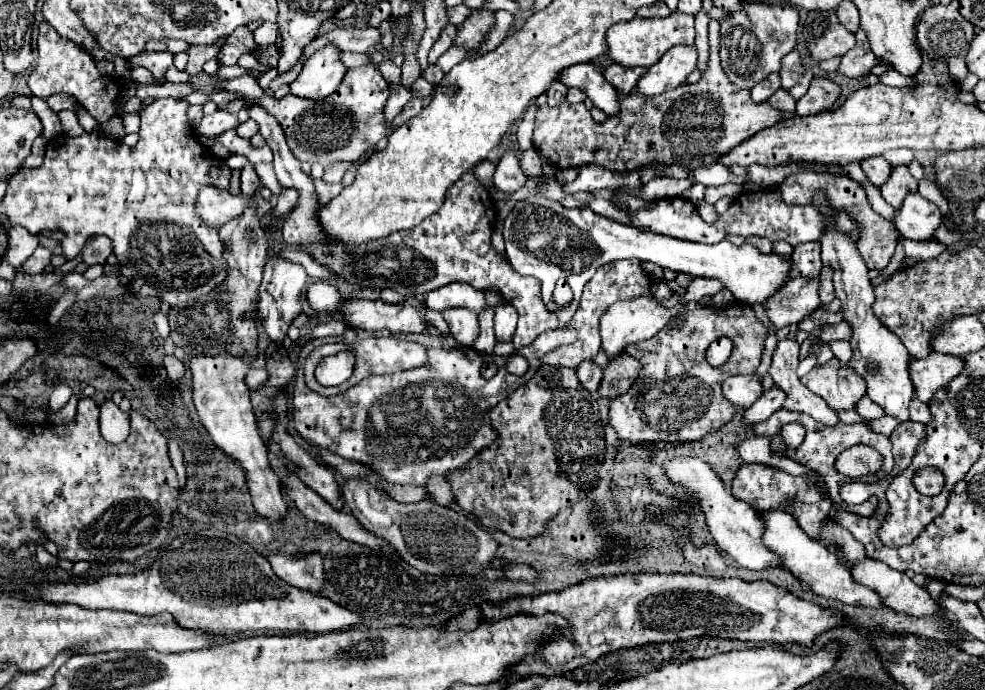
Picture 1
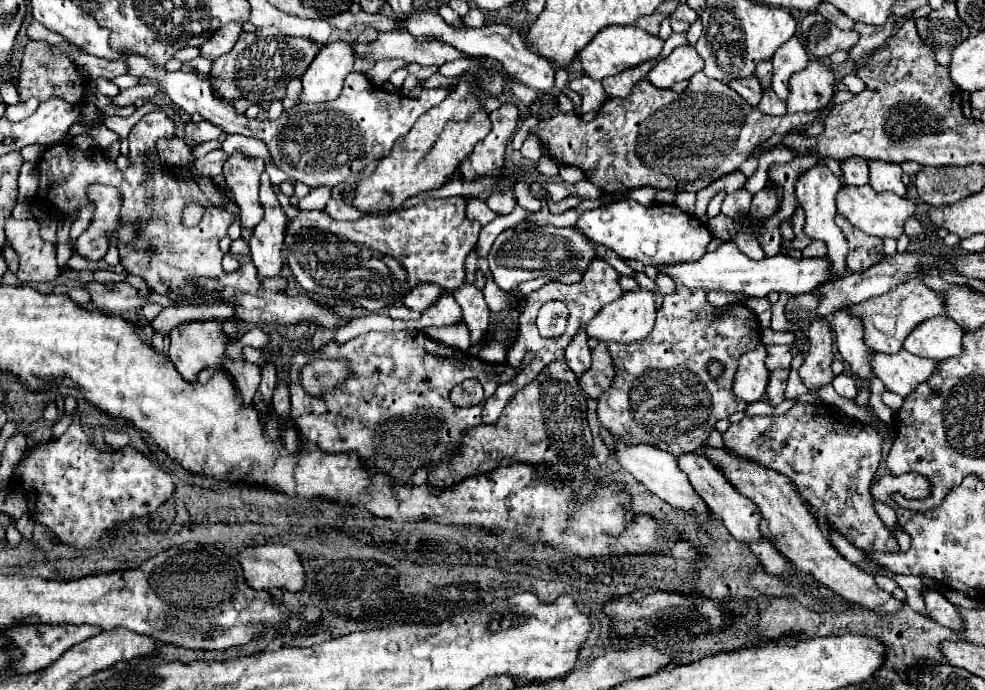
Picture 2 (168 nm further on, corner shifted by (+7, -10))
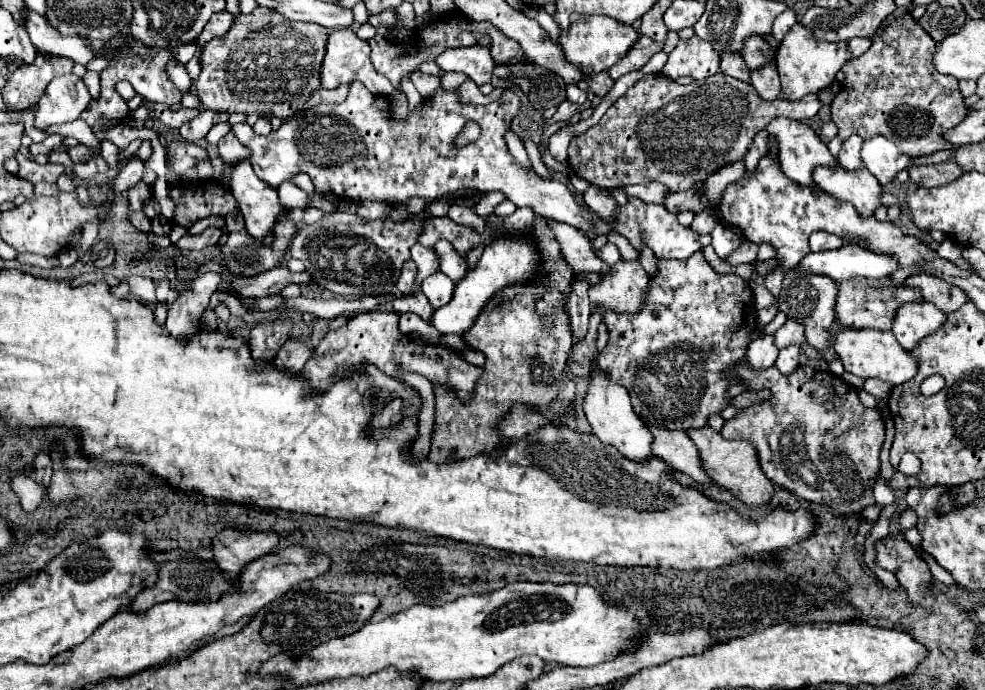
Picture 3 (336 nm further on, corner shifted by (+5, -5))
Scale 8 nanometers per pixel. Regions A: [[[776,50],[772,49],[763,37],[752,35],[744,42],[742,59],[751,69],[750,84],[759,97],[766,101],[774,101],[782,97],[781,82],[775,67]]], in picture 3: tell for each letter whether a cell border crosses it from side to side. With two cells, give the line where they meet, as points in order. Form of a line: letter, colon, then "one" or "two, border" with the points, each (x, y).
A: two, border (774, 62), (768, 62), (751, 71)

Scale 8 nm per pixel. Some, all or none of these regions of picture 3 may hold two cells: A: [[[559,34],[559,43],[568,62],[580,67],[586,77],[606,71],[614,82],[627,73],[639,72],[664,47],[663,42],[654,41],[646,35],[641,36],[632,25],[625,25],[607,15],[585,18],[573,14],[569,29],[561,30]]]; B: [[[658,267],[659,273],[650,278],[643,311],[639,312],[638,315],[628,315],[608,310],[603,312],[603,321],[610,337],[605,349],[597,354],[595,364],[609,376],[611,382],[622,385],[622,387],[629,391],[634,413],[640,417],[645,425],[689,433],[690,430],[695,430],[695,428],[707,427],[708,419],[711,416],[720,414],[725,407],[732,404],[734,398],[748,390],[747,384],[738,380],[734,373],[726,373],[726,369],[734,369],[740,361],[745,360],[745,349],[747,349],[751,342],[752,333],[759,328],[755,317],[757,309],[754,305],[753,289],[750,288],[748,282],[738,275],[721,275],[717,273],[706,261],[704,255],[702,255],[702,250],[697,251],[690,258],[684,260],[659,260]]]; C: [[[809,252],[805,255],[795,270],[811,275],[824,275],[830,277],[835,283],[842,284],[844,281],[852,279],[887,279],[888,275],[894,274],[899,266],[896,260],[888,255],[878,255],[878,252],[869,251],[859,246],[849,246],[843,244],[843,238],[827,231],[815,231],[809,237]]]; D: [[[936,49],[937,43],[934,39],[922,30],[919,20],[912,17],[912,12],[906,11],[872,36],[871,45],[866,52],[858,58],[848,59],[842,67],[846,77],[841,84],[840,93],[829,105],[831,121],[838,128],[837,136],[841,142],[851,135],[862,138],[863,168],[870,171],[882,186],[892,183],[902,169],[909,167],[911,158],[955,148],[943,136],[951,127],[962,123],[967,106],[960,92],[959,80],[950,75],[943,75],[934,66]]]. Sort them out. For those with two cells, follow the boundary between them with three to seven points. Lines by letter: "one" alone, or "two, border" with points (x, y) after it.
A: two, border (640, 35), (629, 51), (606, 71)
B: one
C: two, border (842, 243), (838, 248), (810, 251)
D: two, border (863, 140), (875, 134), (882, 134), (890, 139), (903, 154), (908, 154), (911, 157)

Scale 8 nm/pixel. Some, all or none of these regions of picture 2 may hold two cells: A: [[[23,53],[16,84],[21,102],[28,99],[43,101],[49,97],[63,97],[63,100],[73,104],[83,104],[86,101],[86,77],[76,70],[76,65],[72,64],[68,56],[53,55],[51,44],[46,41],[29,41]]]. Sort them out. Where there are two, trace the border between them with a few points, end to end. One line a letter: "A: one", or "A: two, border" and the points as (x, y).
A: one

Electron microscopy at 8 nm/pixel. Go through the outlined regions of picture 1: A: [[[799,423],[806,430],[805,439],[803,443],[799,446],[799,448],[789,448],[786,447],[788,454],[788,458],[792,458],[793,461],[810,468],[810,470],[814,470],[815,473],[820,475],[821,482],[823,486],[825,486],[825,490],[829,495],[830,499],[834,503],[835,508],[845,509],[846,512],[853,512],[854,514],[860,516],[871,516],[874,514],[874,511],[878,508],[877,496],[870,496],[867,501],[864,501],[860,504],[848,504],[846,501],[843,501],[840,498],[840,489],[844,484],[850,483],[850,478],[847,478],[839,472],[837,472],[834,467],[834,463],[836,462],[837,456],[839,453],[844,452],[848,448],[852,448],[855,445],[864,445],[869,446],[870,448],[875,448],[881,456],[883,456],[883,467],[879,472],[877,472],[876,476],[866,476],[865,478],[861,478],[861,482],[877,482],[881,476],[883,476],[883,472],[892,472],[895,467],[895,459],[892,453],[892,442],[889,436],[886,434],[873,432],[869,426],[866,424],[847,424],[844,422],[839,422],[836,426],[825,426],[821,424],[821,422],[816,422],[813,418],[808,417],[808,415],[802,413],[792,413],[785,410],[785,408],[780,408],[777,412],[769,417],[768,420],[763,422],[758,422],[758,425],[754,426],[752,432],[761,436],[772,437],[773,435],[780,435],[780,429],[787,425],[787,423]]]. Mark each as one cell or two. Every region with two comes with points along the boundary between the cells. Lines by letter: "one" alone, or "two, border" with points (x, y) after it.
A: one

